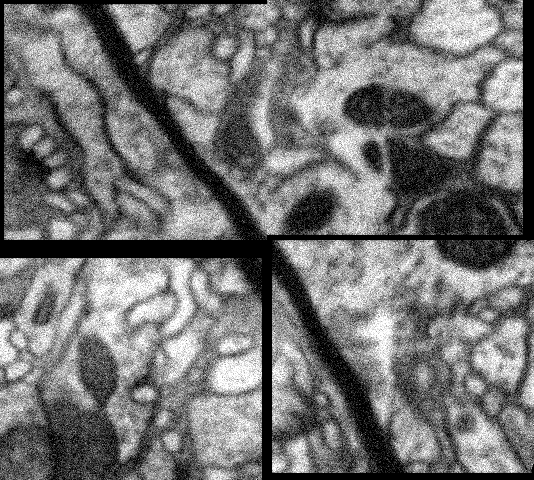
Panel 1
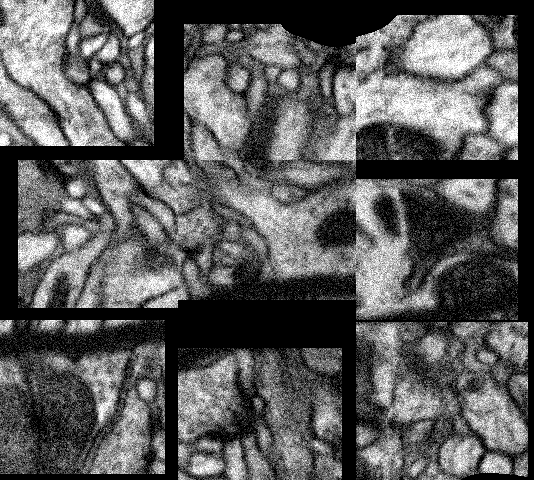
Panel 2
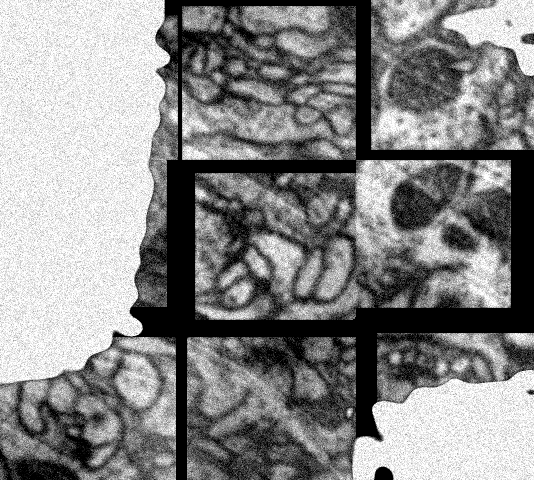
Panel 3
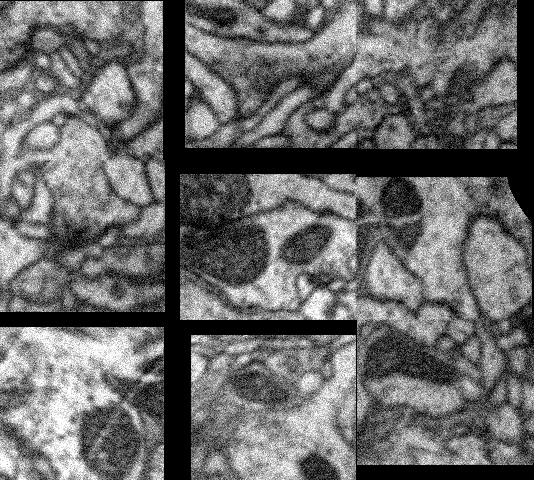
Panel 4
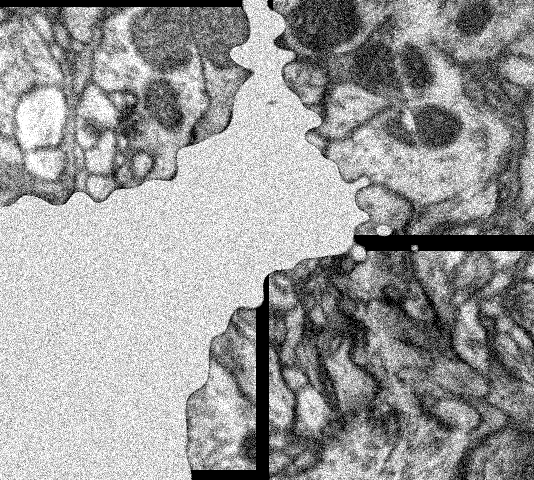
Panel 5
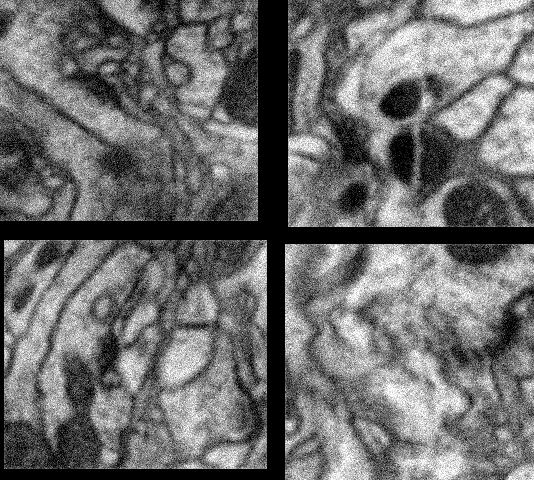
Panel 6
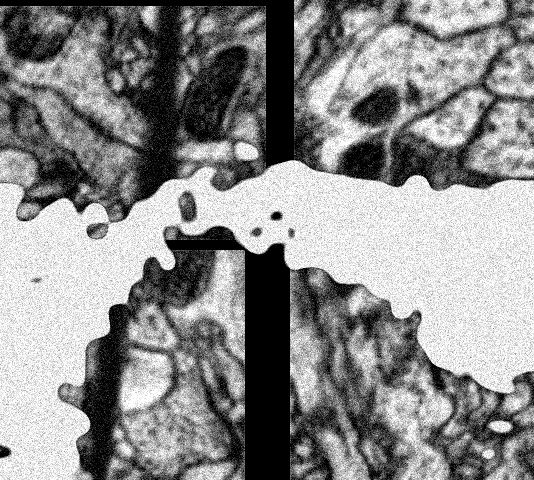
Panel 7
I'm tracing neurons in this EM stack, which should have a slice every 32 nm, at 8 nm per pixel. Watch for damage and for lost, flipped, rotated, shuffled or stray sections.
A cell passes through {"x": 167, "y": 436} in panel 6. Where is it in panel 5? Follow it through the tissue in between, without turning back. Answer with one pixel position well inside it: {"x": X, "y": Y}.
{"x": 44, "y": 27}

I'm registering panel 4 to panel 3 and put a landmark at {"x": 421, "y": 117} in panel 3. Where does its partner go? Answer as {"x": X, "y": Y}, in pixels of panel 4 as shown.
{"x": 81, "y": 413}

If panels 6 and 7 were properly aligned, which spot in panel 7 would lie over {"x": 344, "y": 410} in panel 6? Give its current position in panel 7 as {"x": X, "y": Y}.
{"x": 352, "y": 435}

